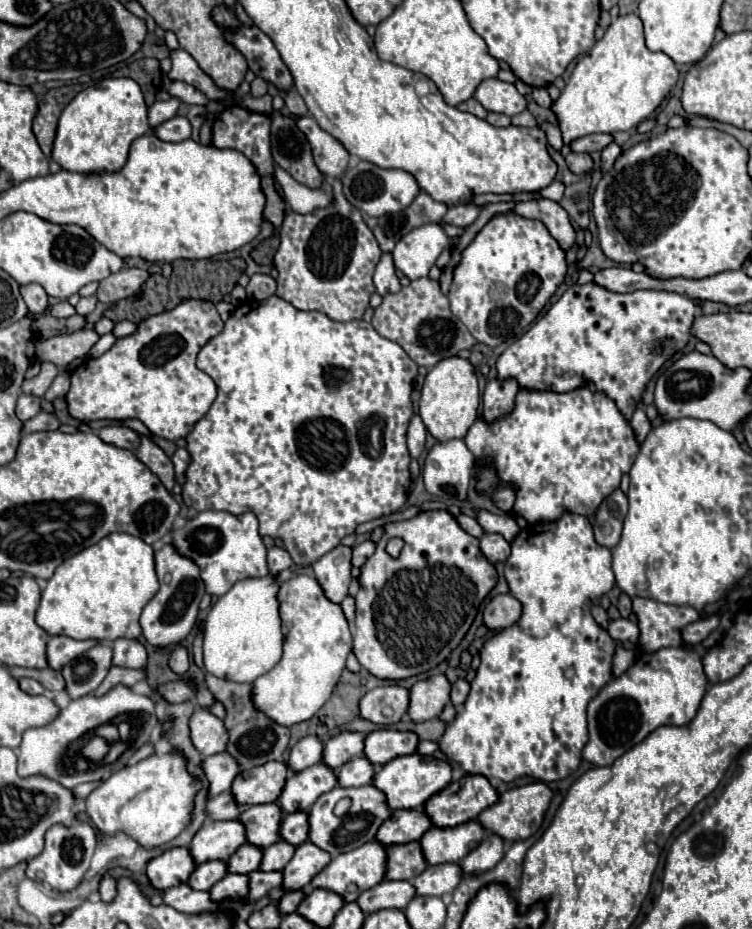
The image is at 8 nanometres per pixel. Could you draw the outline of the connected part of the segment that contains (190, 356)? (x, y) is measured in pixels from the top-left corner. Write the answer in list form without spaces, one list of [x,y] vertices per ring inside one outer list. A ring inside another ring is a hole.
[[[197,299],[183,301],[171,311],[141,321],[135,335],[117,339],[117,343],[107,353],[103,353],[97,359],[87,359],[81,367],[77,367],[71,373],[71,389],[67,393],[67,405],[71,417],[81,421],[139,419],[157,437],[169,441],[177,441],[185,437],[215,401],[217,387],[207,373],[195,367],[195,357],[201,351],[201,347],[221,331],[223,331],[223,321],[215,311],[215,305]]]

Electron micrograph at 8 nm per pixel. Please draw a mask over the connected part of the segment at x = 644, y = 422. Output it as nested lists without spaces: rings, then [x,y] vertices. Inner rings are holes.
[[[643,401],[637,405],[637,409],[635,409],[635,413],[633,413],[633,417],[631,417],[631,425],[633,425],[633,429],[635,429],[635,433],[637,433],[637,441],[641,443],[645,437],[647,437],[647,433],[651,431],[651,421],[647,419],[647,415],[645,415],[645,405],[643,405]]]

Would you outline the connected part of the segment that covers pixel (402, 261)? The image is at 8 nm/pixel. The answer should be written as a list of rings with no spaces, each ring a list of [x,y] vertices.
[[[421,225],[401,237],[393,249],[393,263],[403,271],[411,281],[427,277],[429,269],[435,265],[441,251],[449,245],[449,237],[441,225]]]

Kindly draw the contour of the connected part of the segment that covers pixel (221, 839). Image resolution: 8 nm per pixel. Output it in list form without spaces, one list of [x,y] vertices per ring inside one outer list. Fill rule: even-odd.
[[[205,821],[189,845],[195,865],[227,861],[245,843],[245,829],[239,821]]]

